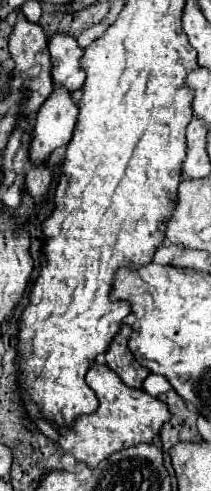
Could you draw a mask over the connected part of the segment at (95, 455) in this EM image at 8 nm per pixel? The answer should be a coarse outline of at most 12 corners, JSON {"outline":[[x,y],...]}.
{"outline":[[94,364],[86,382],[100,406],[60,430],[58,444],[96,468],[154,442],[166,402]]}

